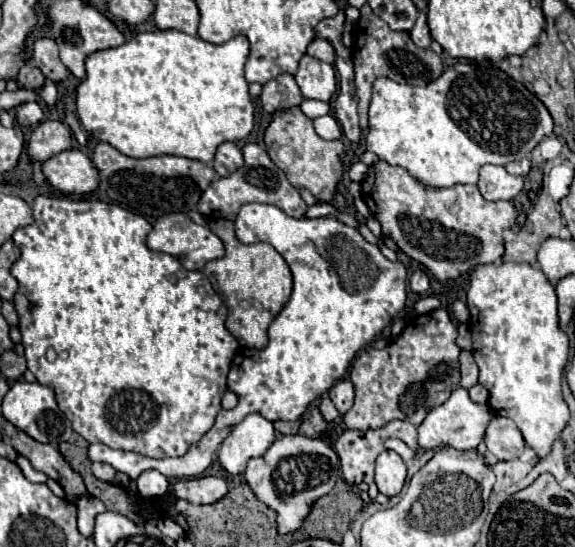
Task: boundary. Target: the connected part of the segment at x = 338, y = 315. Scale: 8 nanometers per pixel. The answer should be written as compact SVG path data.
M243 204L235 220L235 234L243 244L271 244L293 272L293 294L269 326L267 348L255 354L243 350L231 364L227 386L239 396L239 404L233 410L221 410L215 426L179 458L155 460L143 454L111 450L97 442L89 446L93 462L107 462L131 480L137 480L149 468L159 470L167 478L199 478L213 462L235 422L241 422L251 412L263 414L271 422L301 418L309 402L327 392L347 372L355 354L371 344L405 308L407 270L403 262L387 260L379 246L369 244L357 228L337 218L297 220L277 206Z

